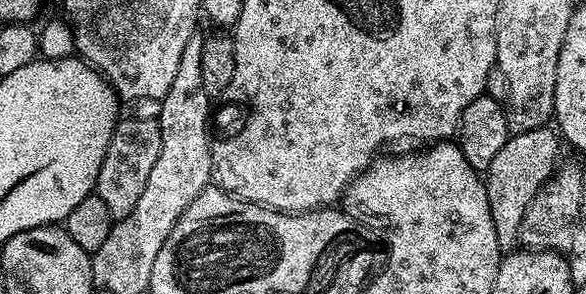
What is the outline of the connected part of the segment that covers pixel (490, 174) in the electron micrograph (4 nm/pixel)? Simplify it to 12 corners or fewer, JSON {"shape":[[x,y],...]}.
{"shape":[[553,128],[516,133],[484,171],[496,243],[560,164]]}

